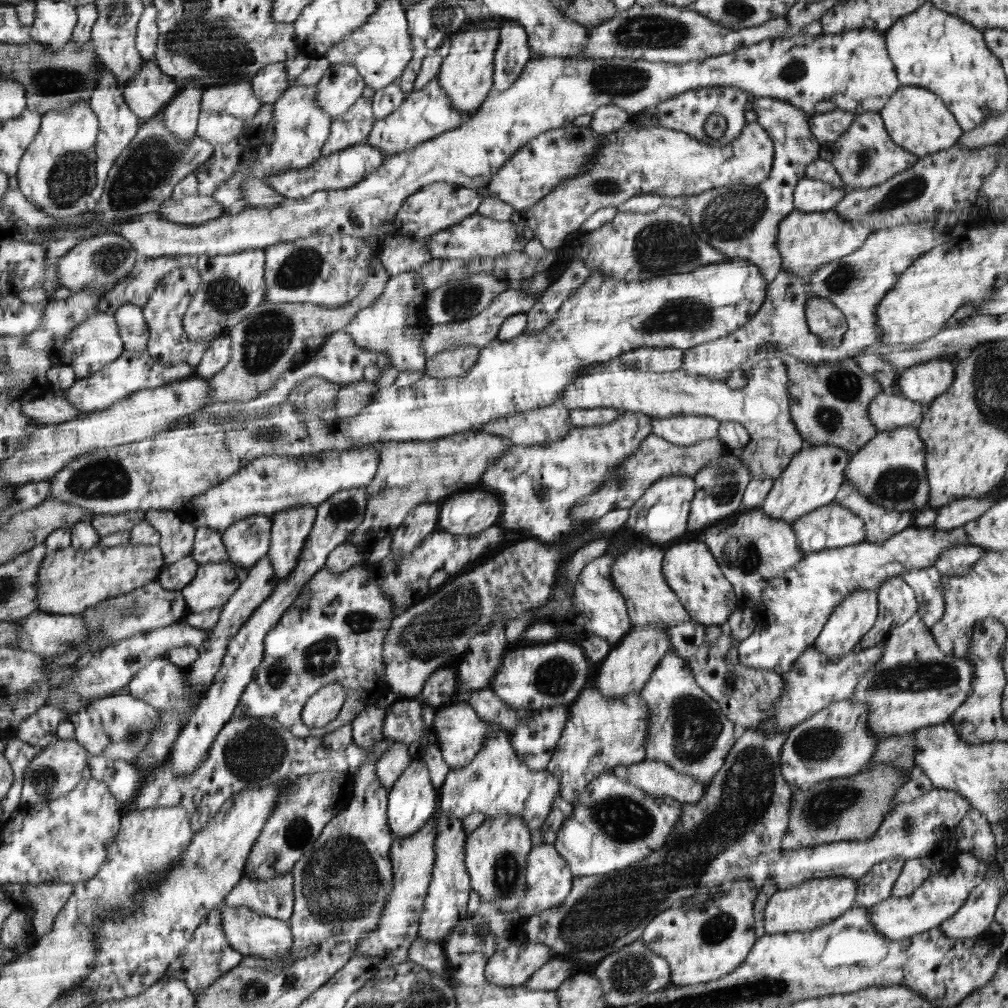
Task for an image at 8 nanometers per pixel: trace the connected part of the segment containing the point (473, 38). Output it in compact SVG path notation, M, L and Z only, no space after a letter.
M502 19L490 22L488 26L472 21L468 28L462 28L450 38L452 46L447 56L443 57L437 79L455 108L463 113L474 114L494 90L495 52L498 50L502 24Z

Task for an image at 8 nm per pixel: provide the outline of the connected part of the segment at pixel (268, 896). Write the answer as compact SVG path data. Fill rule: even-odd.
M292 872L266 881L256 881L243 874L239 885L227 896L224 904L247 907L272 919L289 921L293 914L295 881Z

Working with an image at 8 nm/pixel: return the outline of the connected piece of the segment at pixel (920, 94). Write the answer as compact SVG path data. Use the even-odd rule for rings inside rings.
M898 87L888 102L879 110L890 138L917 157L932 155L955 146L963 130L944 101L928 89Z

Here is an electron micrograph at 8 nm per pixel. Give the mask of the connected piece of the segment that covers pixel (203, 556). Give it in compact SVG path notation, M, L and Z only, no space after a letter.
M197 527L190 556L199 564L225 563L229 560L223 535L219 529Z

